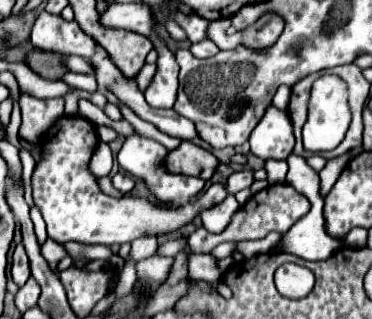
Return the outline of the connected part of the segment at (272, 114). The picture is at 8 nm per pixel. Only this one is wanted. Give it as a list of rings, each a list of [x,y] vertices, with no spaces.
[[[271,104],[249,136],[251,154],[263,160],[285,160],[295,146],[291,118],[285,110]]]

